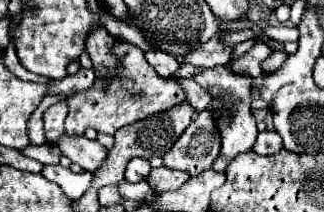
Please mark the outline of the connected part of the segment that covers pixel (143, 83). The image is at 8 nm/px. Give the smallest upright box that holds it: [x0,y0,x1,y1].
[66,39,186,135]

